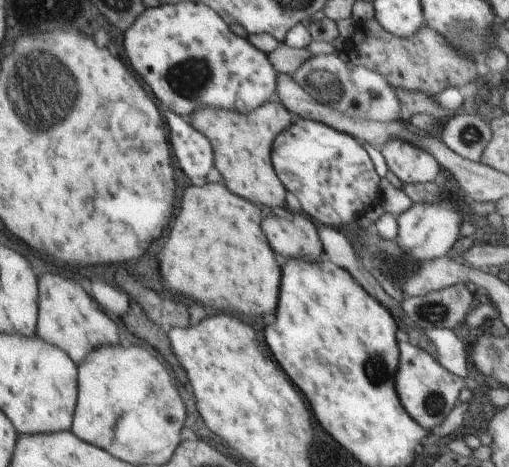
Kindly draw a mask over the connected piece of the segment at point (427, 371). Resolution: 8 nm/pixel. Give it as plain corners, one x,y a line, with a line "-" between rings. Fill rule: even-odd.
409,341
398,342
399,348
399,369
395,375
395,387
397,395
403,403
403,409
417,422
417,425
423,429
433,429
441,425
449,413
453,411
459,399
461,389
468,387
477,392
481,387
474,379
469,377
459,377
445,369
437,360
435,360
427,351
417,345
412,345

